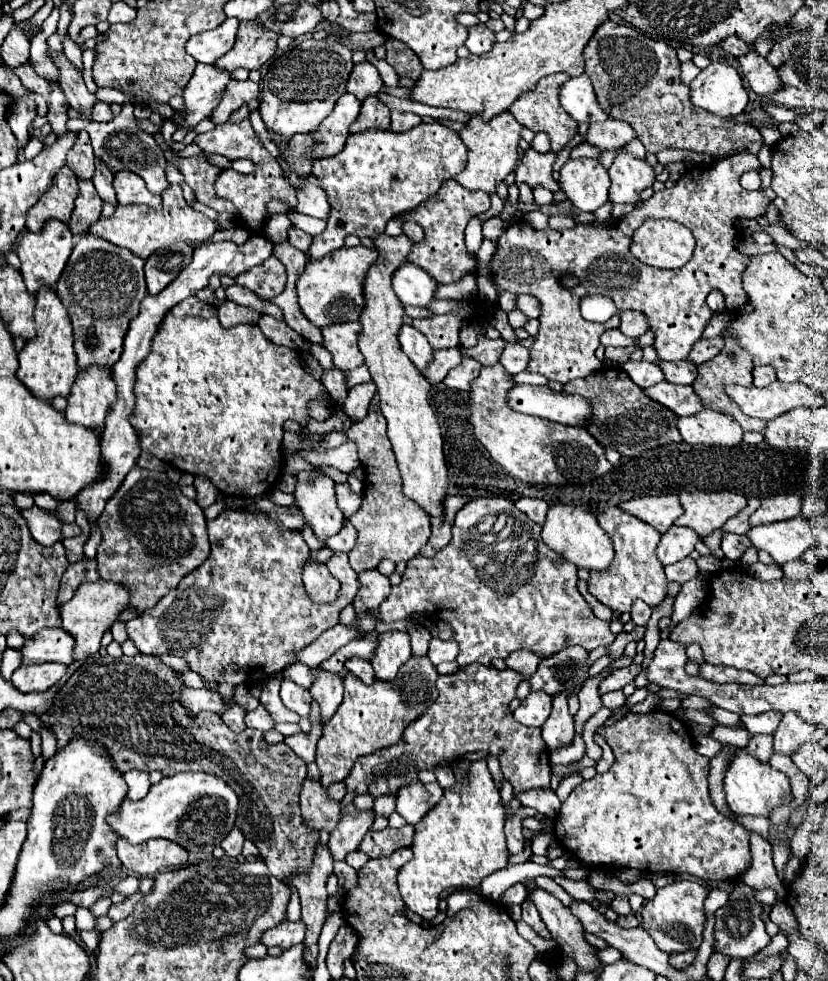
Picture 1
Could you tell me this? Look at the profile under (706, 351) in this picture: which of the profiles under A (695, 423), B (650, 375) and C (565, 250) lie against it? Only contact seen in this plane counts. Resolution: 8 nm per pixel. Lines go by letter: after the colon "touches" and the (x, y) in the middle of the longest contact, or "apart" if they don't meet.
A: apart
B: apart
C: touches (692, 346)

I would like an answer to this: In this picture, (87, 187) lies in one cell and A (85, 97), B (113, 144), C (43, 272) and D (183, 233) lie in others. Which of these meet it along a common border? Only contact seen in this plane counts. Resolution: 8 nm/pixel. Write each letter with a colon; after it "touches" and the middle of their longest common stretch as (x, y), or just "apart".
A: apart
B: apart
C: touches (70, 230)
D: touches (93, 223)

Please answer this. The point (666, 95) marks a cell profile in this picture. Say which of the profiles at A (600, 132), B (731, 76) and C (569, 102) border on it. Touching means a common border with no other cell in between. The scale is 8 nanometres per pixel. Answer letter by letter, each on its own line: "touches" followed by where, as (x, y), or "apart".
A: touches (626, 123)
B: touches (702, 108)
C: touches (596, 95)

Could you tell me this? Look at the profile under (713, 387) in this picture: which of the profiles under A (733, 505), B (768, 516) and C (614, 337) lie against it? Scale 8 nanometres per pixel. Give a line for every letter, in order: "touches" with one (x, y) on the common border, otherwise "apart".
A: apart
B: apart
C: apart

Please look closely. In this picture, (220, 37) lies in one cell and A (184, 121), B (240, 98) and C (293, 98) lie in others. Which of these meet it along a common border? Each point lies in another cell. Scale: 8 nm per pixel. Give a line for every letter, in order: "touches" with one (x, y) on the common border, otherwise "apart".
A: touches (205, 63)
B: apart
C: apart

